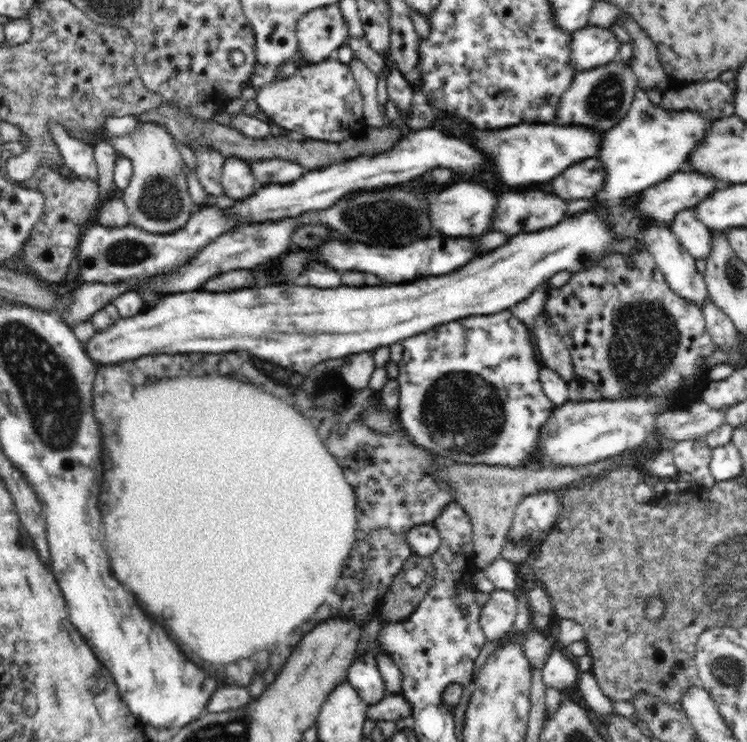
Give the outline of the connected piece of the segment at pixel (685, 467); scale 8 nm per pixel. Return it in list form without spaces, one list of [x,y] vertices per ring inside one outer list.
[[[684,440],[676,442],[671,454],[674,466],[679,472],[688,472],[692,480],[705,488],[710,488],[717,480],[710,470],[712,449],[701,440]]]

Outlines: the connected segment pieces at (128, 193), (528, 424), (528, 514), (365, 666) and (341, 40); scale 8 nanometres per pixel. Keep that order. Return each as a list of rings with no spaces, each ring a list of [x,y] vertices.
[[[155,118],[140,120],[133,133],[116,134],[103,139],[132,163],[132,178],[121,197],[127,206],[130,222],[151,233],[171,233],[188,222],[195,210],[186,184],[187,167],[178,151],[178,141],[167,128],[154,123]]]
[[[510,309],[497,312],[496,314],[467,316],[463,319],[448,321],[447,323],[436,325],[426,332],[409,336],[400,343],[403,348],[403,355],[398,363],[400,374],[398,374],[396,379],[400,384],[400,404],[398,404],[398,408],[395,411],[395,416],[414,444],[427,448],[433,454],[442,456],[450,463],[538,468],[538,466],[530,464],[530,462],[538,459],[541,454],[541,448],[538,448],[541,429],[548,423],[556,407],[546,397],[546,394],[543,392],[543,385],[540,383],[541,359],[538,357],[535,343],[532,341],[532,332]]]
[[[540,490],[524,496],[516,510],[512,527],[507,537],[513,540],[528,539],[532,532],[550,530],[556,525],[561,512],[561,503],[552,490]]]
[[[367,651],[352,661],[347,680],[367,706],[380,702],[388,694],[373,651]]]
[[[340,3],[329,4],[311,14],[302,15],[297,23],[299,64],[322,62],[334,56],[349,40],[347,22],[342,17]]]

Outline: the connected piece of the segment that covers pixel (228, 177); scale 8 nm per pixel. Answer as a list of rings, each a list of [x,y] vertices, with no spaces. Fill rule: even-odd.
[[[236,157],[224,159],[224,168],[222,168],[220,178],[224,194],[240,200],[255,192],[258,182],[249,164],[249,161]]]

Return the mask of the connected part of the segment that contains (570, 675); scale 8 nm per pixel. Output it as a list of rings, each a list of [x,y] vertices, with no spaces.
[[[554,650],[541,668],[543,683],[548,688],[556,688],[563,693],[572,691],[577,684],[580,671],[572,660]]]

